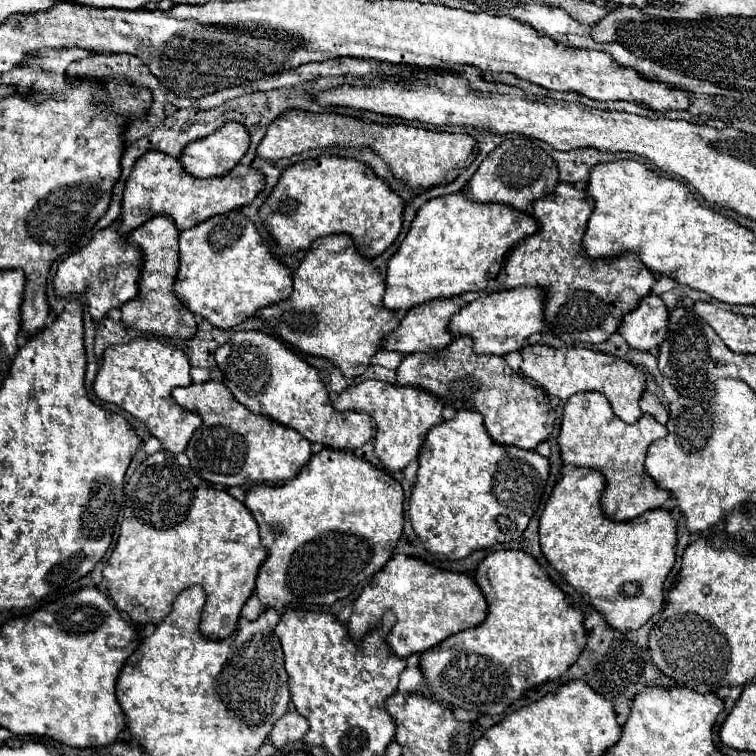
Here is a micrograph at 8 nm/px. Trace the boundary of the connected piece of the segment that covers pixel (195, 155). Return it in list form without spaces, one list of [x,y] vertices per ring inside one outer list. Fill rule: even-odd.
[[[231,121],[215,133],[187,145],[181,155],[181,163],[193,177],[221,177],[241,161],[249,143],[251,137],[247,127]]]

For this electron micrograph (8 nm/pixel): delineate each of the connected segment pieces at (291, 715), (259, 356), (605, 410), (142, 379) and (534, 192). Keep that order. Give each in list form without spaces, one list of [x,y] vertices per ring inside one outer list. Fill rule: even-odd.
[[[287,711],[273,727],[271,735],[269,735],[269,741],[277,747],[277,749],[283,749],[287,745],[293,745],[295,741],[301,741],[303,735],[307,733],[309,729],[309,723],[303,715],[299,715],[297,711]]]
[[[235,331],[231,339],[215,351],[215,361],[223,373],[223,383],[239,403],[299,431],[311,443],[355,451],[369,443],[377,433],[375,421],[367,413],[335,411],[319,371],[273,335],[263,331]]]
[[[577,393],[569,397],[563,411],[559,433],[561,459],[565,465],[601,471],[607,479],[607,489],[603,493],[605,515],[613,521],[631,521],[649,509],[659,509],[669,499],[669,491],[657,487],[643,465],[647,447],[665,435],[667,427],[647,413],[643,413],[635,425],[627,425],[613,413],[609,401],[601,393]]]
[[[139,337],[123,345],[111,345],[105,349],[103,363],[95,377],[93,389],[101,401],[109,401],[141,419],[147,429],[163,443],[163,449],[179,455],[185,451],[193,431],[201,425],[201,419],[175,403],[171,391],[191,383],[189,359],[181,349],[165,343],[157,337]]]
[[[527,137],[505,139],[477,169],[477,173],[467,183],[467,193],[475,201],[493,201],[505,203],[519,211],[527,211],[535,199],[551,195],[555,185],[559,183],[557,163],[551,155],[541,147],[539,141],[531,141]]]

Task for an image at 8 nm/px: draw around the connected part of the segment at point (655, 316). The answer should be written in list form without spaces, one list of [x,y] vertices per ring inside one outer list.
[[[651,293],[623,317],[617,331],[625,337],[629,347],[637,351],[651,351],[663,343],[667,335],[667,319],[667,305],[659,295]]]

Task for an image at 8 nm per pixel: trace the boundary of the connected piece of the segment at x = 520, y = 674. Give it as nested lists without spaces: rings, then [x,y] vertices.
[[[501,549],[501,551],[489,553],[479,563],[479,567],[475,571],[475,581],[481,587],[481,591],[485,593],[485,599],[489,603],[489,615],[487,615],[487,619],[481,625],[477,625],[477,627],[471,627],[471,629],[465,629],[461,633],[455,633],[455,635],[447,637],[443,643],[439,643],[439,645],[445,645],[445,647],[437,645],[437,647],[425,651],[421,655],[421,669],[423,669],[423,675],[425,675],[427,683],[429,683],[429,689],[437,695],[437,699],[441,699],[441,701],[445,701],[445,703],[449,703],[453,707],[463,707],[467,711],[477,711],[477,713],[485,713],[485,715],[499,715],[499,713],[505,711],[505,707],[509,707],[513,701],[517,701],[525,693],[525,689],[531,689],[535,685],[541,685],[541,683],[547,683],[547,681],[553,681],[553,679],[561,677],[579,659],[579,655],[581,655],[581,651],[583,651],[583,647],[587,643],[587,631],[583,627],[585,615],[579,609],[575,609],[575,607],[571,607],[567,603],[565,593],[551,581],[547,571],[531,555],[527,555],[525,551],[505,551],[505,549]]]

